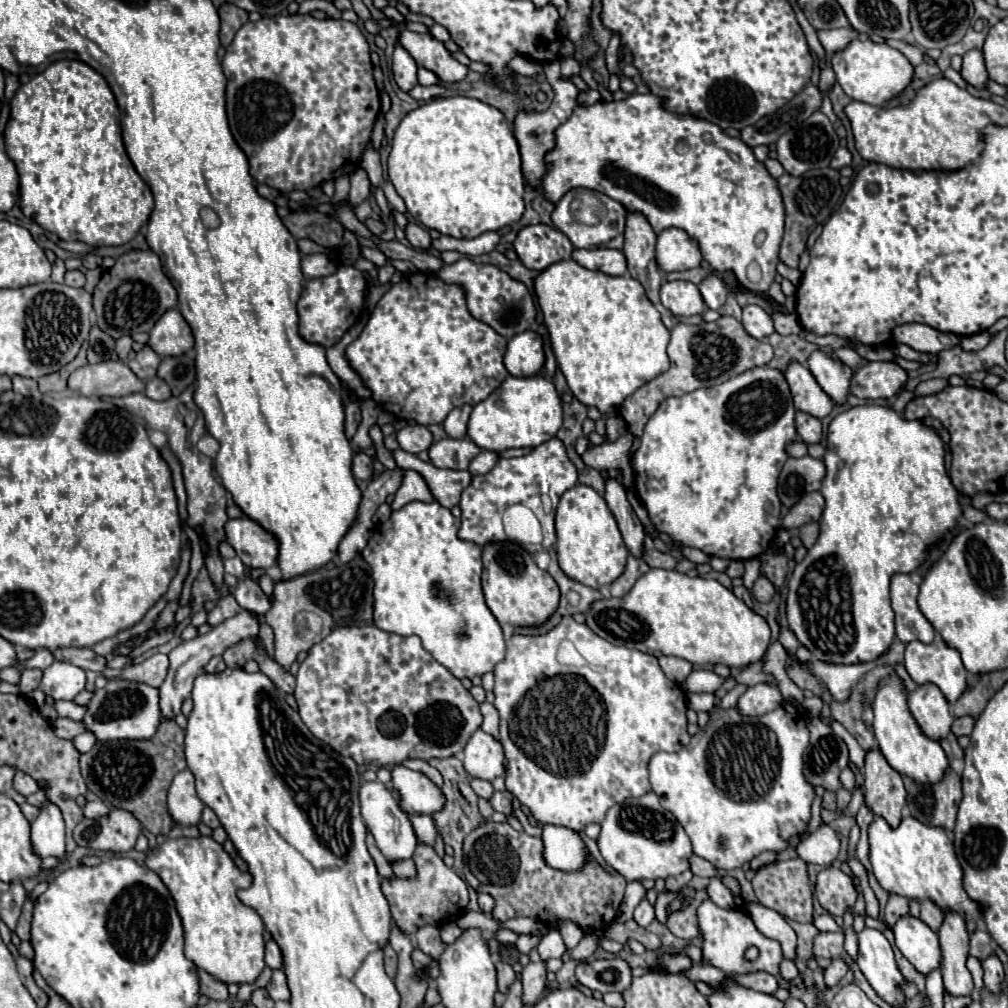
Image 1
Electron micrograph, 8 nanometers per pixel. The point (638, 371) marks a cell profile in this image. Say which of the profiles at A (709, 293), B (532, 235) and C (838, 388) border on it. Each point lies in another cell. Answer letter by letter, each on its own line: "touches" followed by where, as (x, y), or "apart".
A: apart
B: touches (553, 263)
C: apart

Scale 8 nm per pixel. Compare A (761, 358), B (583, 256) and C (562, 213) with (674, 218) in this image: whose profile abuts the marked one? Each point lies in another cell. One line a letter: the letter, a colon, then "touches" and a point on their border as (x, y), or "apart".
A: apart
B: apart
C: touches (614, 200)

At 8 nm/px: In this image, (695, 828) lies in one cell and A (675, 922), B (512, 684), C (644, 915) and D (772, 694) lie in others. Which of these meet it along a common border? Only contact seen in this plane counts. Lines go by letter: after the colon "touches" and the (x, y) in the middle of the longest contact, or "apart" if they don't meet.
A: apart
B: touches (663, 751)
C: apart
D: touches (758, 714)

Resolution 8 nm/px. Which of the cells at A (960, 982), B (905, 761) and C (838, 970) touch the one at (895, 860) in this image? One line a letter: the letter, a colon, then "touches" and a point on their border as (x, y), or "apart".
A: touches (963, 914)
B: apart
C: apart

